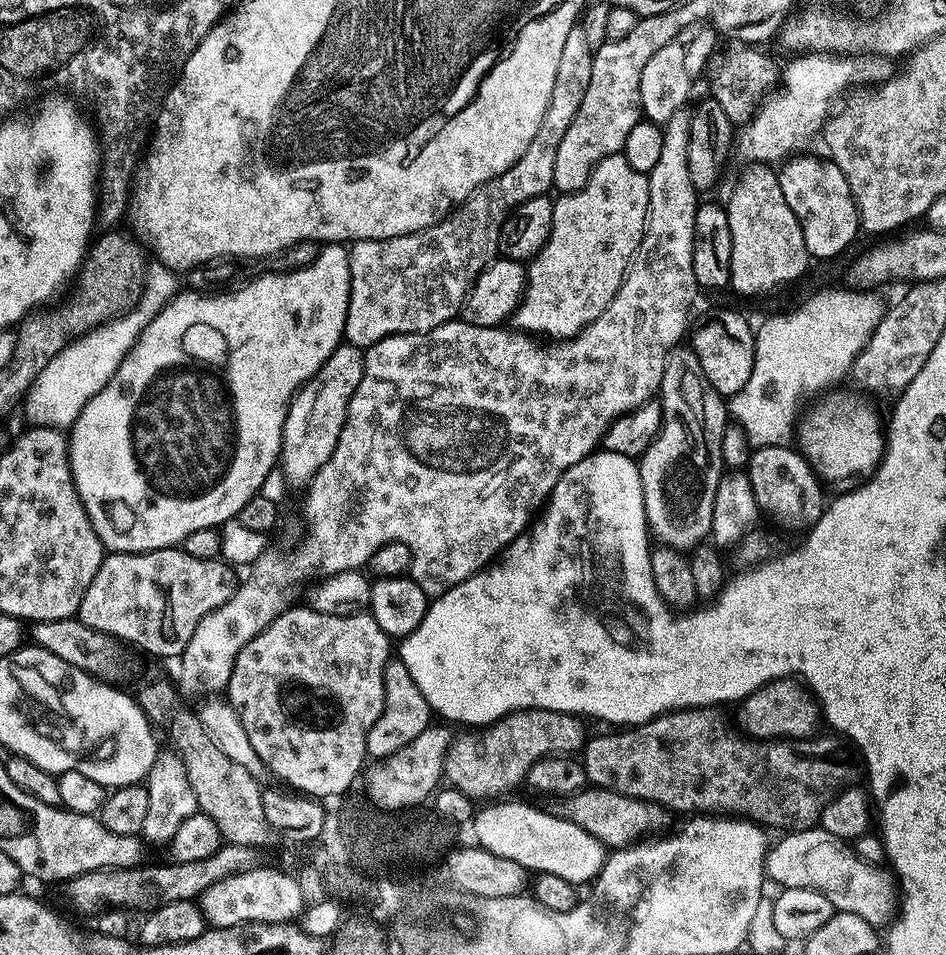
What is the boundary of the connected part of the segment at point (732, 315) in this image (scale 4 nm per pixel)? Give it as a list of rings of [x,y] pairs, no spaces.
[[[724,308],[721,312],[712,312],[700,325],[693,327],[690,332],[690,347],[702,362],[702,370],[714,386],[719,396],[731,398],[744,390],[747,380],[754,370],[756,333],[753,325],[748,325],[744,316]]]

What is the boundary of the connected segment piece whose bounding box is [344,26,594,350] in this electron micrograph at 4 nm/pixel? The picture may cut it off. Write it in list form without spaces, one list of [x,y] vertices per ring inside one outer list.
[[[572,27],[562,46],[562,58],[556,60],[554,90],[548,92],[546,114],[540,118],[538,130],[532,133],[530,146],[508,165],[507,170],[485,180],[463,204],[447,213],[444,219],[437,220],[434,226],[409,231],[403,236],[383,238],[360,238],[351,245],[348,253],[350,262],[350,298],[348,317],[344,323],[344,336],[347,343],[367,350],[371,344],[378,343],[387,336],[397,336],[403,332],[429,332],[448,323],[461,311],[464,297],[472,287],[478,273],[497,259],[500,251],[500,227],[512,209],[535,196],[545,195],[553,187],[554,158],[558,158],[558,145],[570,122],[586,98],[586,86],[590,86],[590,66],[594,49],[584,40],[579,27]]]

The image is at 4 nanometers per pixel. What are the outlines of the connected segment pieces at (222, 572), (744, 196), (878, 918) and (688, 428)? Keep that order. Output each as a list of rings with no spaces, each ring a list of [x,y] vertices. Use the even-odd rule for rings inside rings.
[[[179,547],[159,548],[153,552],[114,552],[105,555],[94,582],[80,603],[78,619],[101,637],[117,636],[128,644],[137,644],[152,656],[179,657],[186,650],[198,622],[206,614],[218,610],[238,587],[233,565],[223,559],[202,560],[191,557]]]
[[[772,170],[756,171],[760,172],[744,177],[726,201],[732,235],[730,288],[740,296],[764,296],[779,284],[798,279],[810,263],[800,223],[786,206],[779,175]]]
[[[819,826],[792,830],[781,836],[784,837],[777,844],[775,841],[764,857],[764,870],[771,883],[773,880],[781,889],[802,887],[817,891],[830,900],[835,911],[858,914],[858,918],[873,926],[885,925],[893,917],[896,908],[893,879],[887,871],[883,872],[883,867],[858,856],[849,841]]]
[[[662,370],[662,382],[658,393],[658,410],[662,417],[660,433],[651,437],[651,444],[639,457],[640,477],[644,509],[648,527],[660,535],[661,545],[668,548],[691,550],[701,541],[705,541],[712,531],[714,518],[714,494],[718,494],[720,477],[726,469],[722,462],[722,434],[730,424],[729,409],[726,406],[710,408],[716,416],[712,418],[712,436],[706,436],[706,410],[694,410],[698,402],[686,404],[686,412],[672,412],[672,398],[668,398],[668,378],[672,372]]]

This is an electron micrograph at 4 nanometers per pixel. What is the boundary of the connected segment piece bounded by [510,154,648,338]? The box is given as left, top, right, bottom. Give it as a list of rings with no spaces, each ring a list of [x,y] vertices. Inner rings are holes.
[[[622,154],[607,156],[602,162],[598,162],[593,168],[590,178],[586,182],[586,186],[582,186],[578,191],[571,194],[560,194],[555,197],[552,206],[552,225],[550,226],[550,234],[544,248],[541,249],[536,256],[526,264],[526,283],[524,285],[524,297],[520,300],[520,305],[516,307],[512,313],[511,323],[516,323],[515,327],[524,334],[536,334],[541,332],[544,336],[562,336],[558,338],[573,338],[579,335],[581,331],[590,322],[594,322],[594,318],[598,318],[598,314],[602,314],[602,310],[606,310],[606,306],[610,306],[610,302],[614,298],[614,294],[618,294],[618,290],[624,281],[624,275],[628,272],[628,267],[632,264],[632,260],[636,256],[636,251],[640,248],[640,243],[646,231],[648,222],[648,177],[634,170],[630,166],[627,159]]]

